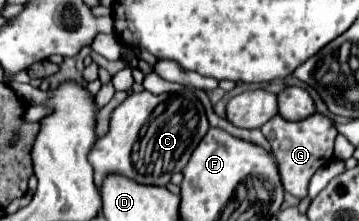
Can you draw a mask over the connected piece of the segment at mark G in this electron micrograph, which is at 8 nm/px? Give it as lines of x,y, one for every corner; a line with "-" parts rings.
318,112
304,120
298,120
298,122
288,122
282,116
274,116
260,130
272,146
272,154
278,162
278,172
280,172
284,190
296,198
304,198
312,174
318,168
330,164
330,160
334,156
334,138
338,136
336,122

